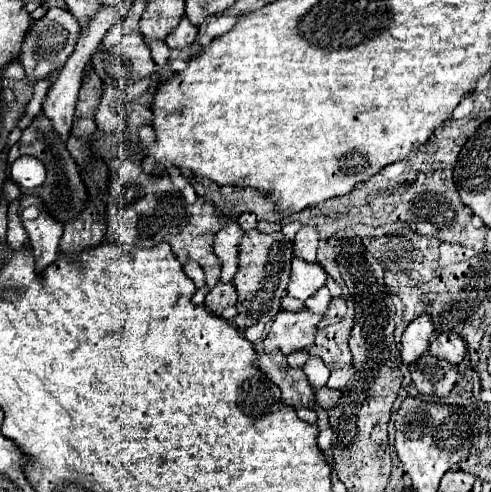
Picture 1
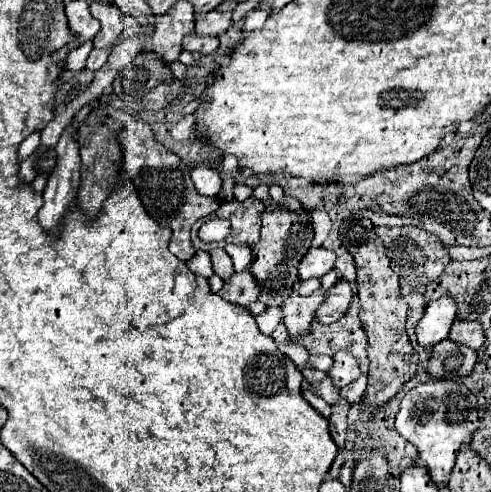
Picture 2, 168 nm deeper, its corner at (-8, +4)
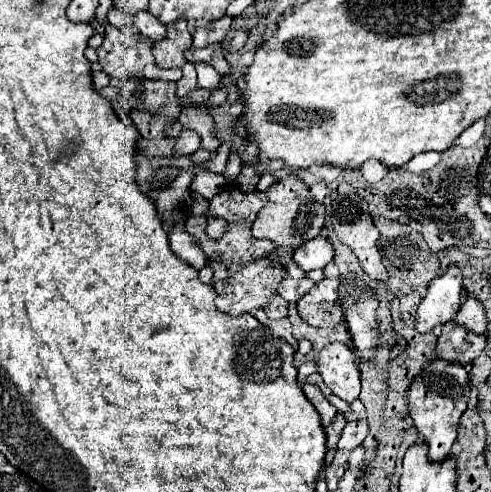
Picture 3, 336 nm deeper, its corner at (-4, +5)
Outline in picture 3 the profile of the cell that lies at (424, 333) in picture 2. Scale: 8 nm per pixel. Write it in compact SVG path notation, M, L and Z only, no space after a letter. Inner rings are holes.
M450 265L446 273L430 281L428 293L418 305L416 329L420 333L426 333L442 323L452 321L462 303L460 293L462 293L462 271L456 265Z

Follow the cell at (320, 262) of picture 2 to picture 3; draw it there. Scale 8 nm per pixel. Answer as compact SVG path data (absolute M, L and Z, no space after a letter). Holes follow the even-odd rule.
M318 235L314 239L310 239L308 243L302 243L296 251L294 251L294 261L304 269L304 271L312 271L312 269L324 269L334 257L334 247L332 243Z

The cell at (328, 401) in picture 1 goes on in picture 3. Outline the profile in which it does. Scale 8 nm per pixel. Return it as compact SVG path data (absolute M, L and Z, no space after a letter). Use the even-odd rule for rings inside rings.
M336 415L336 419L324 429L326 431L326 447L328 447L328 453L324 457L324 467L328 467L332 463L332 459L334 459L334 455L336 455L336 443L340 439L340 433L342 433L344 425L346 425L344 417Z

